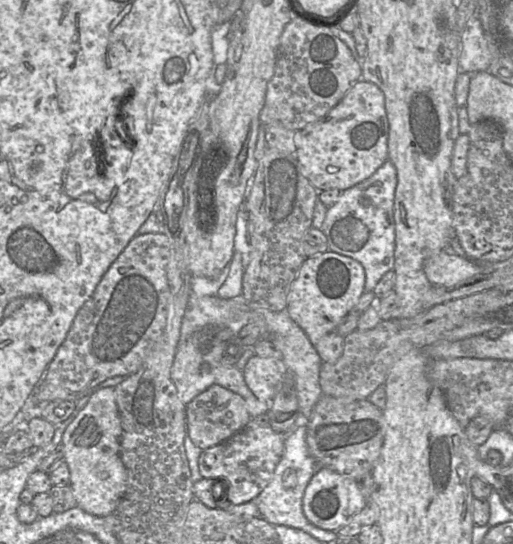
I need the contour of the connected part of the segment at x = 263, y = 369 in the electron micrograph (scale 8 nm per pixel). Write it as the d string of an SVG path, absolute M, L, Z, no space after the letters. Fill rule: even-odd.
M254 354L242 370L244 380L252 393L260 400L270 402L277 385L284 376L282 359L261 357Z

